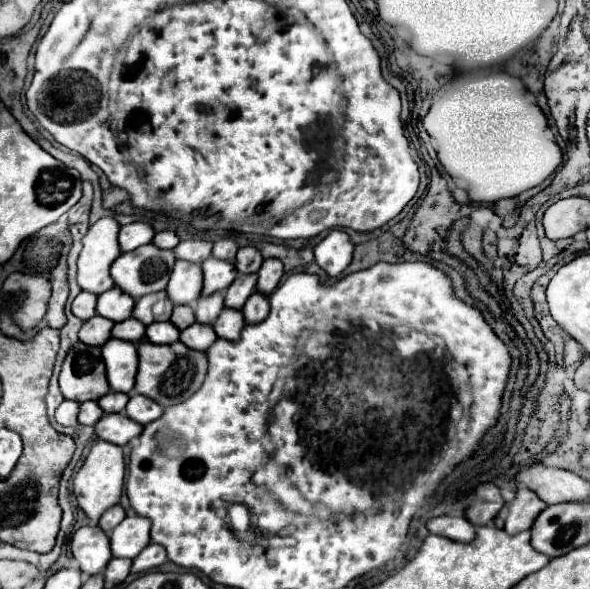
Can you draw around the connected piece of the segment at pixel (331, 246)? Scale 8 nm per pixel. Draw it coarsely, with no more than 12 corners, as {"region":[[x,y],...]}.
{"region":[[335,228],[315,246],[315,262],[339,276],[351,262],[353,242]]}

